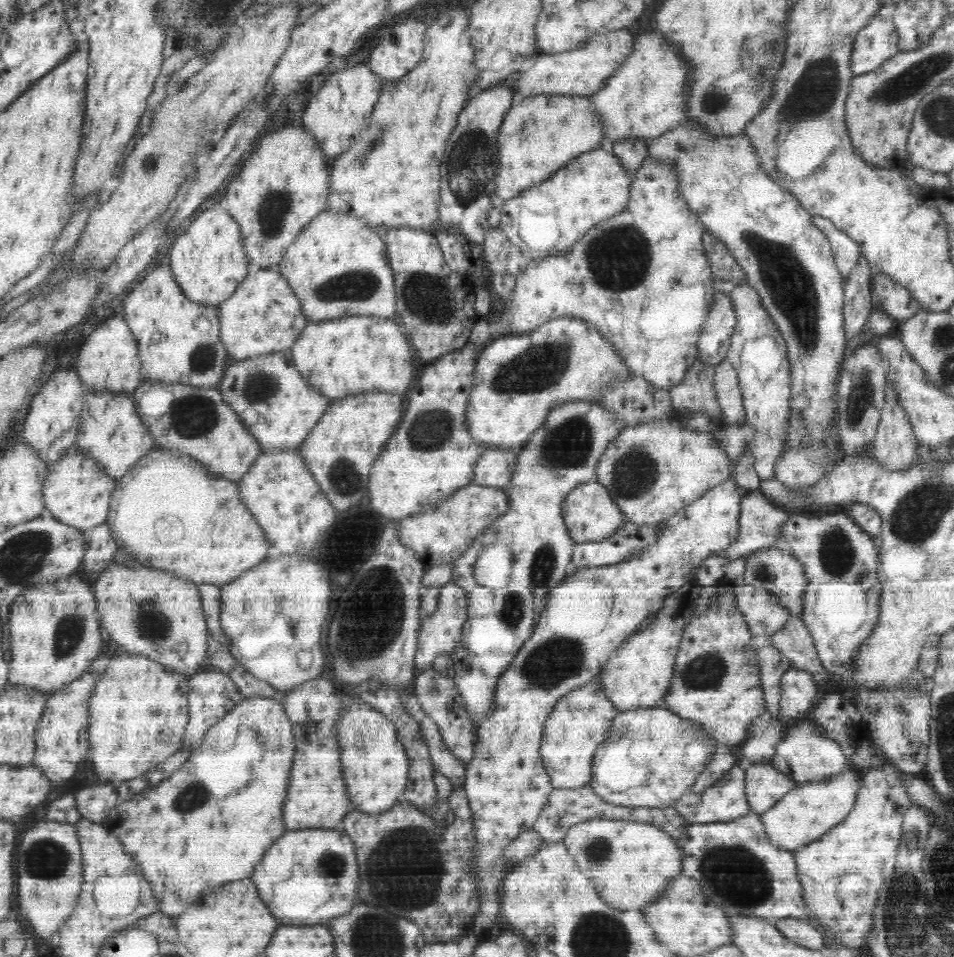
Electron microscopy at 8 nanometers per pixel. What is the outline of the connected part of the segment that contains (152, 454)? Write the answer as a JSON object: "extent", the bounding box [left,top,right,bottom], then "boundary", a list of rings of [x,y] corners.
{"extent":[108,447,271,586],"boundary":[[[155,447],[153,450],[148,451],[138,462],[116,480],[116,492],[111,494],[111,502],[109,506],[108,524],[114,532],[114,536],[122,542],[124,548],[128,548],[128,552],[133,556],[132,565],[137,567],[145,566],[146,568],[154,568],[156,570],[163,570],[168,572],[171,576],[178,576],[193,582],[196,585],[212,584],[221,586],[223,584],[232,582],[238,578],[245,570],[260,564],[264,559],[271,557],[271,546],[267,543],[262,529],[259,528],[258,523],[254,517],[248,513],[248,509],[242,505],[236,482],[226,480],[219,475],[208,472],[205,468],[190,456],[180,454],[179,451],[172,451],[170,449],[162,449]]]}

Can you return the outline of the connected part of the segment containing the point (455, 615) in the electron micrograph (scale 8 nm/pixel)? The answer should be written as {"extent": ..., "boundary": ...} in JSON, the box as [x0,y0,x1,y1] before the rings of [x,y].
{"extent":[415,581,467,670],"boundary":[[[451,581],[440,588],[440,598],[438,598],[438,610],[430,617],[423,617],[419,628],[418,652],[415,656],[415,666],[419,670],[428,668],[435,656],[442,653],[450,653],[456,648],[462,625],[467,617],[467,596],[466,591]]]}

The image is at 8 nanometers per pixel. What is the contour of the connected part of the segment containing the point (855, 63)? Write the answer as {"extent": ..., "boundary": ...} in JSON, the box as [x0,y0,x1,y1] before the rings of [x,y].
{"extent":[850,14,898,77],"boundary":[[[876,14],[857,32],[850,53],[850,70],[854,77],[870,72],[898,52],[898,34],[893,20]]]}

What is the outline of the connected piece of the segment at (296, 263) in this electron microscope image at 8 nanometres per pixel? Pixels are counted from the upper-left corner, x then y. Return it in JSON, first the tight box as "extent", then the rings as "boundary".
{"extent":[277,210,397,323],"boundary":[[[324,210],[286,249],[284,270],[277,270],[299,300],[308,323],[350,316],[397,319],[393,272],[384,243],[360,219]]]}

